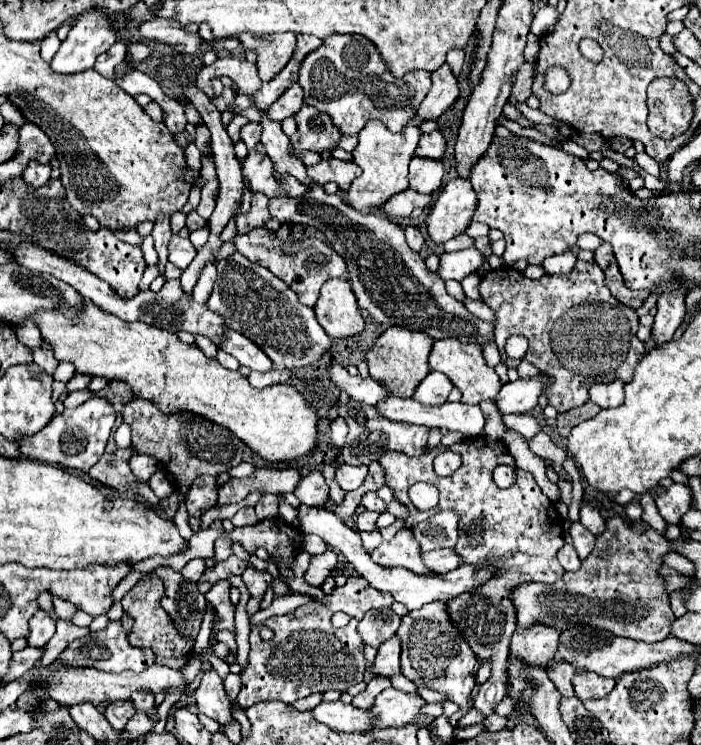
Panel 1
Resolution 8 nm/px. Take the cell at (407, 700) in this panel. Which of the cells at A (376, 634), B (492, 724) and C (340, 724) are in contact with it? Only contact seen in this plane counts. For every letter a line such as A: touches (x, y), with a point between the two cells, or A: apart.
A: apart
B: apart
C: touches (373, 718)

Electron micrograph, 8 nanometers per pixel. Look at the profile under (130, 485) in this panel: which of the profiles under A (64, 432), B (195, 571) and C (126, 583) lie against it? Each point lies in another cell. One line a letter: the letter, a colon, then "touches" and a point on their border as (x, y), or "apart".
A: touches (100, 456)
B: apart
C: apart

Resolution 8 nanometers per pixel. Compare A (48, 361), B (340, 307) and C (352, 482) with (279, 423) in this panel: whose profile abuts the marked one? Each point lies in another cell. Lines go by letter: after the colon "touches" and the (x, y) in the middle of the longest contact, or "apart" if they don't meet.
A: touches (54, 356)
B: apart
C: apart

